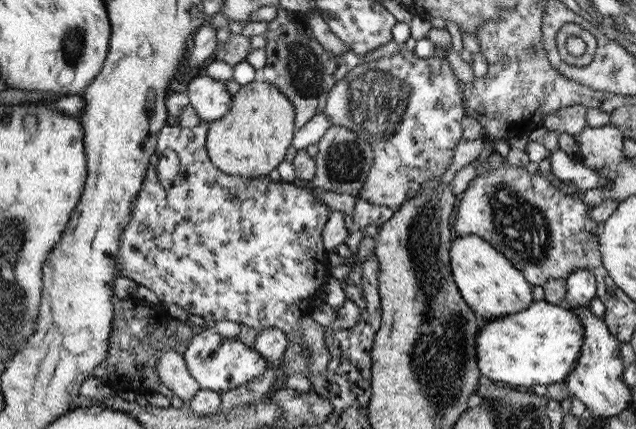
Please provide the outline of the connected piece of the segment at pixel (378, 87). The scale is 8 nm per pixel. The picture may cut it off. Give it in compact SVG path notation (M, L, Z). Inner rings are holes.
M407 48L393 56L383 56L369 62L359 62L331 89L324 112L332 126L347 128L358 138L371 144L374 164L359 187L358 200L369 200L394 211L421 192L421 184L441 178L452 165L453 149L461 139L461 122L466 116L466 97L447 59L420 58Z

